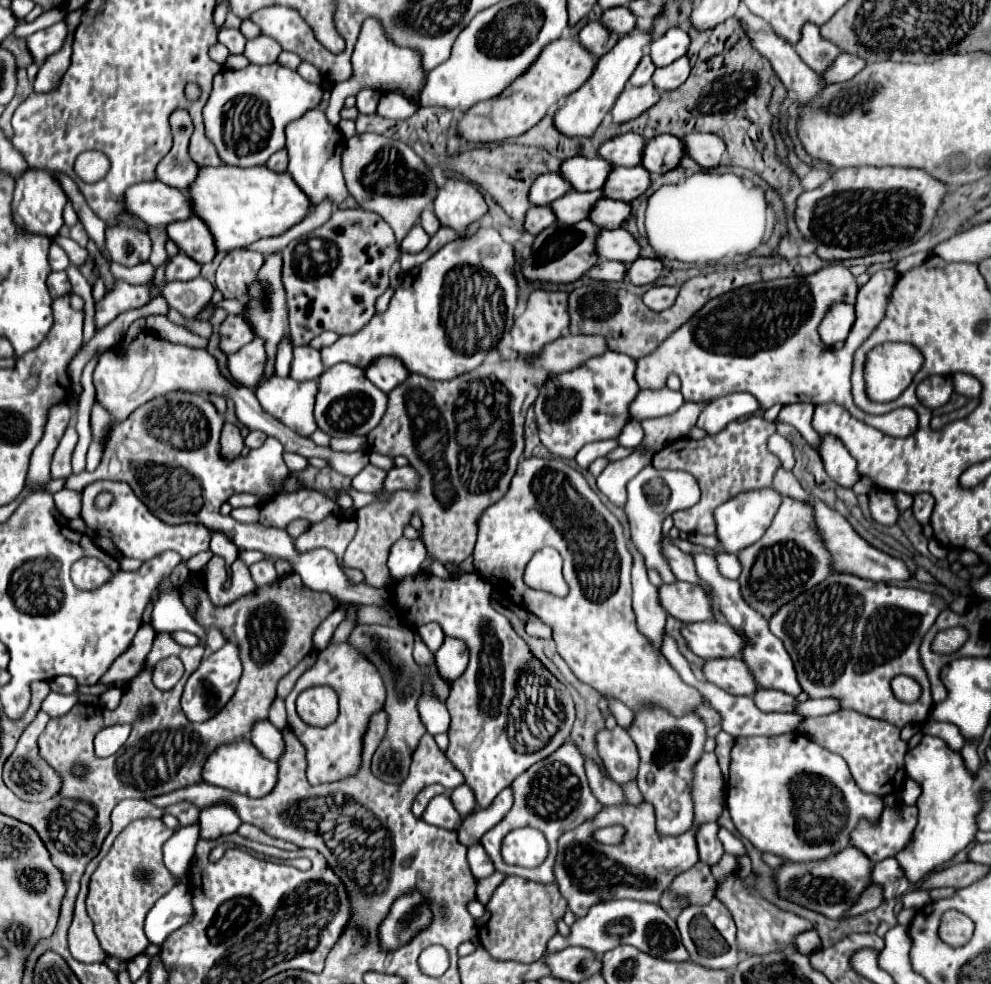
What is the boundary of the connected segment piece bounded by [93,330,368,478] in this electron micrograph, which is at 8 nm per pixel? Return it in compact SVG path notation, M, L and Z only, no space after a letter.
M144 330L136 338L132 338L130 344L124 346L124 350L118 350L118 348L106 350L98 358L98 364L94 368L93 384L96 400L108 410L108 414L112 416L114 422L126 420L138 406L142 406L154 398L162 398L170 392L188 392L188 394L202 394L202 396L216 394L216 396L234 400L236 416L246 428L262 430L268 436L278 438L284 444L284 450L288 450L288 452L296 452L306 458L312 458L312 456L324 458L326 462L330 462L332 470L336 470L344 476L350 476L350 478L354 478L368 464L366 450L336 452L332 448L316 446L310 438L296 436L296 432L292 432L290 428L284 428L284 424L280 424L278 420L274 420L272 416L268 416L262 410L262 406L256 400L256 394L250 388L238 386L236 382L226 378L218 368L218 360L208 350L192 348L186 344L174 344L166 338L156 336L150 330Z

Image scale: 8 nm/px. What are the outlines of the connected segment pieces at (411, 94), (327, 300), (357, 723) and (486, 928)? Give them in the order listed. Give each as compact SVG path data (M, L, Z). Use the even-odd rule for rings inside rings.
M366 18L352 54L352 68L354 74L346 82L338 82L330 94L330 104L326 108L328 120L332 124L340 122L340 110L344 106L346 96L356 96L360 90L370 88L370 90L380 90L380 92L402 92L408 98L416 98L418 92L426 84L426 74L422 66L420 52L410 46L398 46L384 30L382 22L378 18Z
M352 208L352 210L336 210L326 224L312 230L306 236L292 240L284 252L282 266L282 282L288 300L288 320L290 320L290 336L292 344L310 344L322 330L334 330L340 336L354 334L362 326L370 322L374 316L374 302L388 288L388 270L398 260L400 252L396 252L396 238L392 228L380 220L374 212Z
M350 642L332 644L324 652L318 654L316 664L312 668L308 668L298 678L294 690L286 698L288 726L294 732L294 736L302 742L302 746L306 748L306 777L312 786L330 784L330 782L338 782L338 780L346 780L346 778L356 776L356 772L360 770L364 734L368 730L370 718L378 710L384 708L384 702L386 702L386 686L382 682L382 676L380 676L378 668L364 654L360 654L358 650L354 649ZM342 672L344 672L344 686L342 686ZM324 684L336 688L338 702L340 702L340 716L336 718L334 724L318 728L318 726L310 726L302 718L298 718L296 698L302 690L312 688L312 686L324 686ZM340 744L344 744L344 746L340 746Z
M508 876L492 894L490 904L486 904L484 916L476 920L478 940L494 960L516 960L530 964L542 958L548 940L558 932L558 920L564 918L566 912L568 904L556 886Z

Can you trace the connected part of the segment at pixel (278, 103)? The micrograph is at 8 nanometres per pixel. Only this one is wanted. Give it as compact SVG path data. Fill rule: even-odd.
M250 64L244 70L222 70L213 78L212 90L202 110L206 138L216 146L224 164L256 166L284 148L284 128L306 110L322 104L322 86L304 80L296 70L280 64Z

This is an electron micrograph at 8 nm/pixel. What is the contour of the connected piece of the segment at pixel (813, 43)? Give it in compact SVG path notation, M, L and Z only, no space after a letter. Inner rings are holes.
M814 24L804 26L804 38L800 40L800 44L796 44L796 52L818 74L824 74L842 54L842 50L834 42L822 38L820 28L816 28Z

